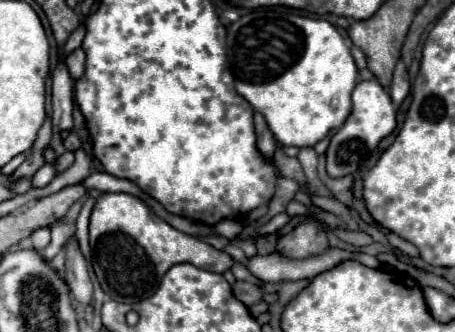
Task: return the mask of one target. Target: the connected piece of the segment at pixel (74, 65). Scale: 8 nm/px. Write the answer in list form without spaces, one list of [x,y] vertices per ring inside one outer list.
[[[74,49],[72,53],[66,55],[66,67],[74,79],[78,79],[84,73],[84,61],[86,61],[86,55],[82,49]]]

